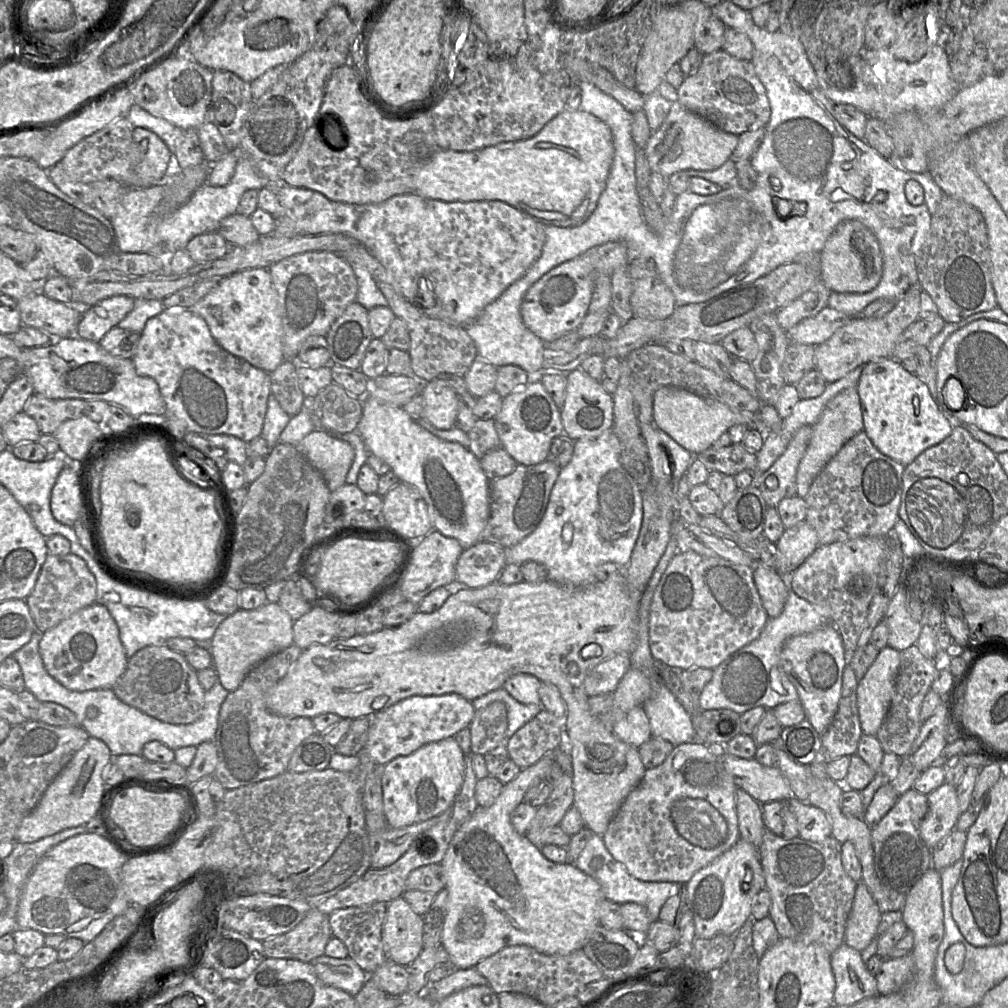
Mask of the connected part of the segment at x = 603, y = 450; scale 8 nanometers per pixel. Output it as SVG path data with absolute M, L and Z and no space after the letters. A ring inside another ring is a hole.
M612 430L603 432L595 439L575 440L572 458L560 469L543 518L530 535L516 545L505 548L507 564L538 562L547 569L548 580L573 587L588 586L597 582L595 572L601 564L610 562L625 568L630 562L641 530L643 505L639 485L619 461L621 451L622 445Z

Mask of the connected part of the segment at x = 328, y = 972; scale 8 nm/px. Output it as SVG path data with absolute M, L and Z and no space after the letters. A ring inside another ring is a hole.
M325 954L310 961L317 977L326 985L356 996L369 974L351 958L333 958Z

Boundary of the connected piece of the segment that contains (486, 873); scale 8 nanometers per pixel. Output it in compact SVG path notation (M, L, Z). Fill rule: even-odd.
M554 753L545 755L536 764L523 769L505 784L496 801L487 808L478 806L473 815L454 834L440 862L448 893L447 914L441 945L457 969L475 967L480 961L505 947L528 945L547 955L568 955L583 949L599 924L598 905L604 898L600 884L573 863L548 860L541 848L519 834L511 823L515 808L523 802L527 790L545 777L555 763Z

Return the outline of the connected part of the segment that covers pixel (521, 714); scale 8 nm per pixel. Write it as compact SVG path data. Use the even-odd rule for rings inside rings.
M499 688L472 701L475 710L480 710L495 701L506 705L508 728L506 738L511 738L523 725L531 721L543 708L541 704L522 704L515 700L504 688Z

